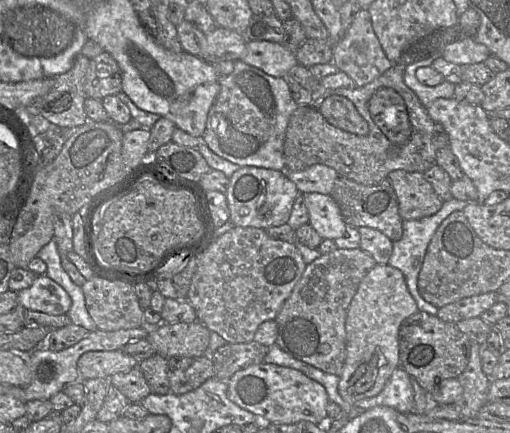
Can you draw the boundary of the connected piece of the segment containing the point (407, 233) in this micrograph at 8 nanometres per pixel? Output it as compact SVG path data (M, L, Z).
M452 197L451 199L444 201L441 209L431 216L423 217L421 219L403 220L402 237L393 242L393 253L388 264L402 271L408 290L416 301L418 309L421 312L427 312L431 315L437 316L439 310L434 305L425 301L418 291L418 275L430 240L444 219L454 211L462 211L467 204L467 201L458 200Z

